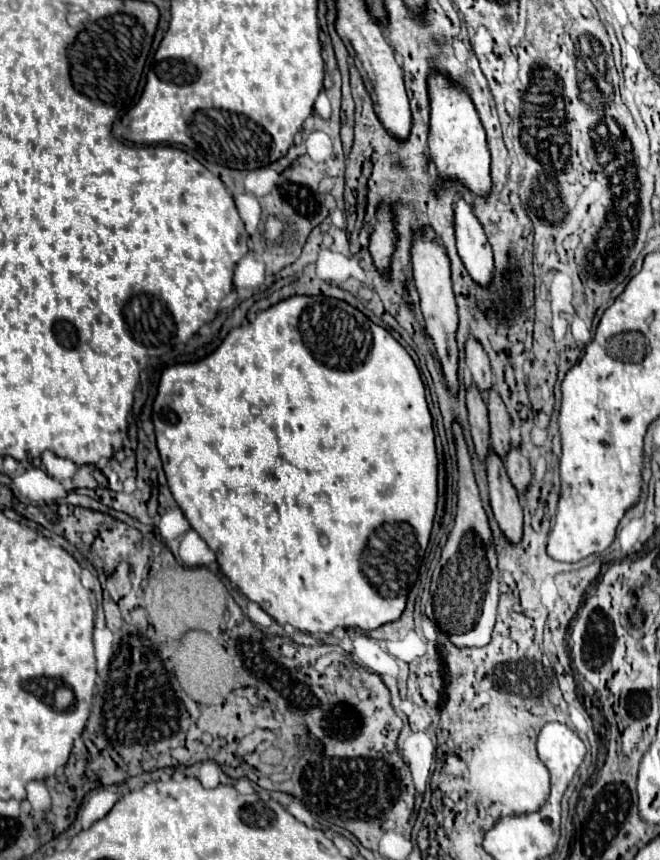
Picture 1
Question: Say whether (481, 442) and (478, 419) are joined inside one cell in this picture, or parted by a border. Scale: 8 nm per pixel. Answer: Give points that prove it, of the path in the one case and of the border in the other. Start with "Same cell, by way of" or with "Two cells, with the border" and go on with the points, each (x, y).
Same cell, by way of (484, 431)

